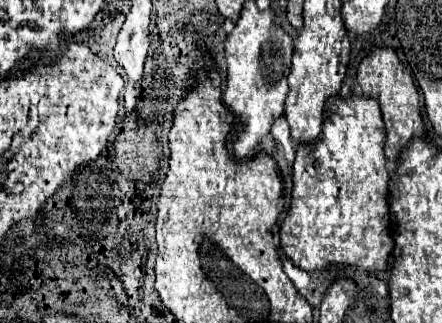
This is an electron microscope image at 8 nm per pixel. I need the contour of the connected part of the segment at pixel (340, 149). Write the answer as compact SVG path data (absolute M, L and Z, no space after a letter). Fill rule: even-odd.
M333 97L331 101L325 103L325 121L323 121L323 131L321 135L311 143L311 145L299 145L297 155L295 155L295 165L293 165L293 199L291 199L291 209L281 225L279 237L281 237L281 249L285 255L293 261L295 267L307 271L307 273L321 273L329 267L335 265L351 265L363 273L381 273L387 269L389 255L393 251L393 231L391 231L391 211L389 211L389 175L387 175L387 159L383 155L385 149L385 125L383 117L379 111L379 103L367 97L349 97L349 99L339 99Z

